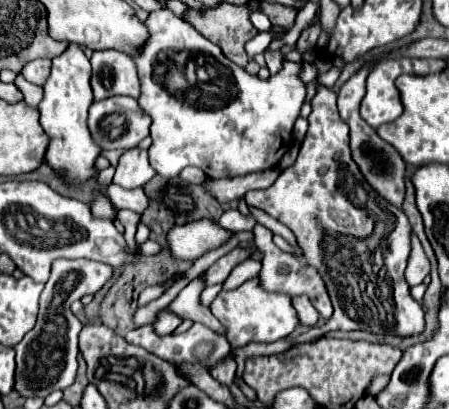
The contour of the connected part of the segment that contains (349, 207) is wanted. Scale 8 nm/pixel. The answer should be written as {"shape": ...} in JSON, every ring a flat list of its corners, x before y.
{"shape":[[317,85,317,93,311,101,313,111,309,115,309,129,301,143,297,161,287,167,279,179,269,187,261,191,249,191,245,195,249,207,261,209,279,223,287,225,299,247,303,249,303,255,307,259,307,265,313,265,319,275,323,277,331,303,333,303,333,315,323,327,313,327,304,334,292,340,281,339,273,343,249,343,242,347,232,348,237,363,236,376,243,378,245,361,250,357,269,356,287,350,296,343,315,341,321,335,329,331,355,331,355,329,367,329,371,333,393,333,393,335,415,335,421,333,425,327,423,319,423,307,417,303,411,293,409,285,405,281,405,267,411,253,411,227,405,217,405,213,385,201,377,195,375,189,363,179,361,171,357,169,355,161,351,159,349,151,349,131,347,125,339,119,337,105,335,105,335,93,331,93,327,87]]}

